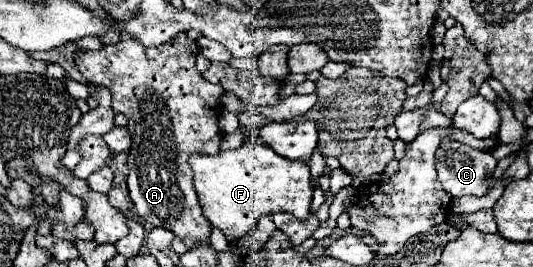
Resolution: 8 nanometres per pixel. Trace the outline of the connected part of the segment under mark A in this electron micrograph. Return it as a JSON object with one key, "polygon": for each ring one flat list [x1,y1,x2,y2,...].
{"polygon":[[184,32,176,34,172,42,164,42,160,46,148,46,144,48,136,38,128,34,120,34,118,44,104,46,100,50,86,50,82,54,76,54,76,66,82,72,82,76,90,84,100,84,110,90,112,94,112,108,114,112,122,112,128,116,128,132,132,134,132,148,128,152,128,190,130,198,134,202,136,212,152,226,162,226,174,236,178,236,188,248,196,248,198,244,206,244,210,240,210,224,206,222,196,190,192,186,192,172,188,166,188,156,192,152,198,154,218,154,220,152,220,140,222,130,218,126,218,114,220,110,220,98,224,90,218,84,210,84,202,78,202,74,196,70,194,60,198,56,198,46,194,40,190,42]]}

